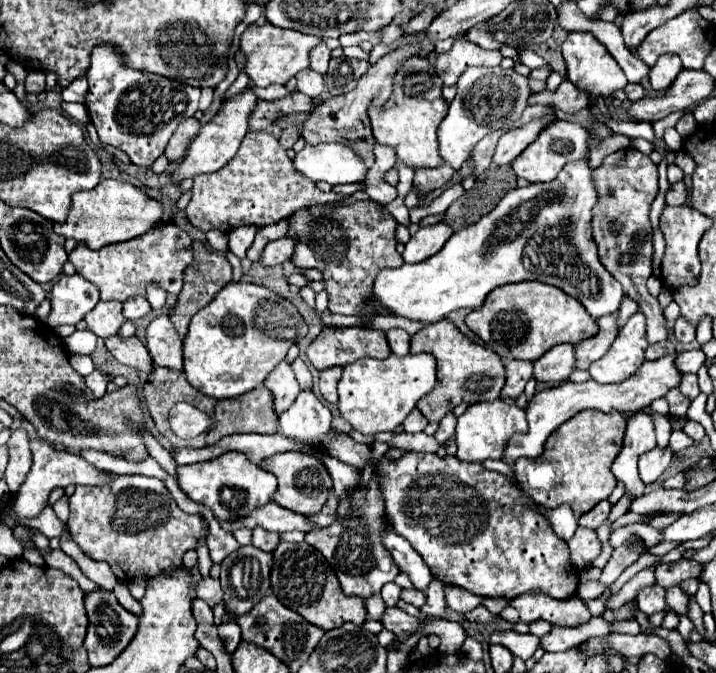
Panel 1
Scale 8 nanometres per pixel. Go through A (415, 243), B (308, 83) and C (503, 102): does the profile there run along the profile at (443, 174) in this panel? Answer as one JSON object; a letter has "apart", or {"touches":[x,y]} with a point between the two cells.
{"A":"apart","B":"apart","C":{"touches":[450,165]}}

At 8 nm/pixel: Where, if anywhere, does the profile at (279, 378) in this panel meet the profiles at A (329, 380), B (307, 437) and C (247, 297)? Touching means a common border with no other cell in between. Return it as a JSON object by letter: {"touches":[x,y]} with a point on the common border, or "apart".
{"A":"apart","B":{"touches":[291,404]},"C":{"touches":[271,370]}}

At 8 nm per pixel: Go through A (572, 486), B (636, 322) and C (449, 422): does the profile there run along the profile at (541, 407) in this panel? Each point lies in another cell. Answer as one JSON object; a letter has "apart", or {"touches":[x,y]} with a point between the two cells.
{"A":{"touches":[563,423]},"B":{"touches":[618,381]},"C":"apart"}

